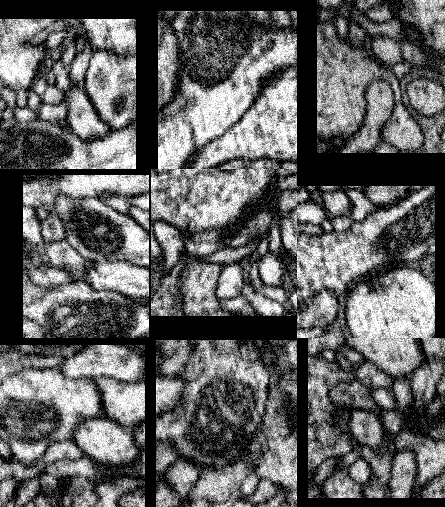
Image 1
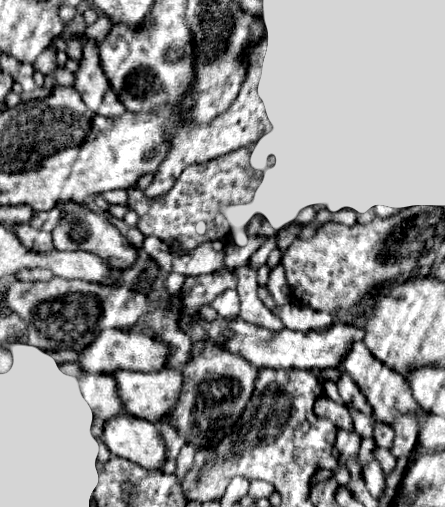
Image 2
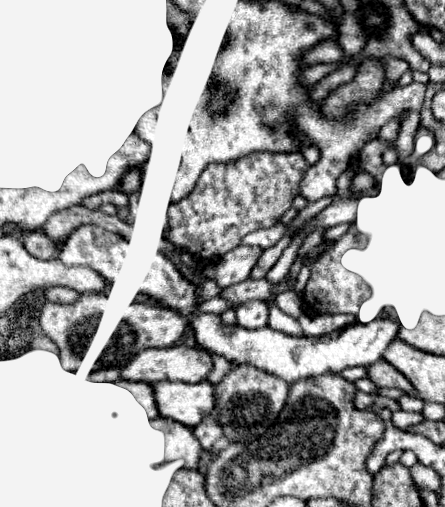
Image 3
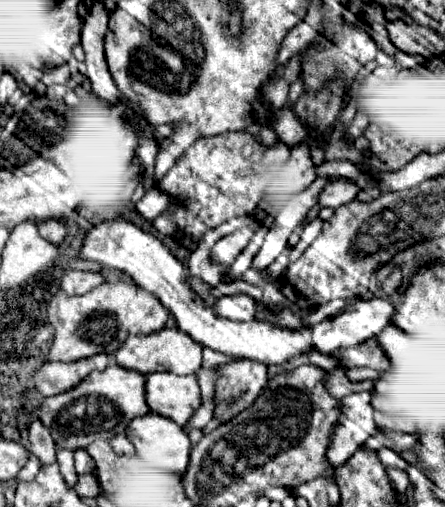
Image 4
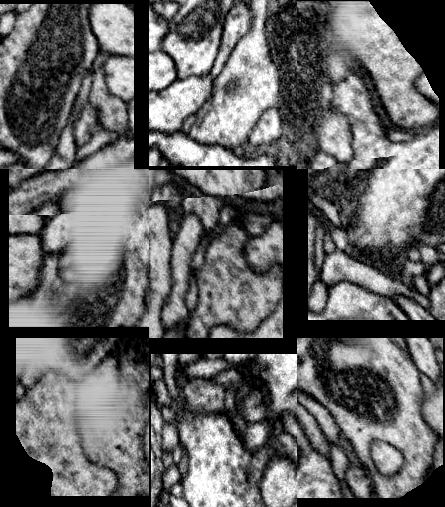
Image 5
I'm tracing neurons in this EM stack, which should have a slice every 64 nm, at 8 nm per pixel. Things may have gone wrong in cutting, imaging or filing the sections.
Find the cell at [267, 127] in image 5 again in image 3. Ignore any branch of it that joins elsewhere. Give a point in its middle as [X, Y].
[61, 295]

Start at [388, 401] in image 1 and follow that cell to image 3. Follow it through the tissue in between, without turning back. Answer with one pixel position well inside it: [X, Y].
[411, 403]

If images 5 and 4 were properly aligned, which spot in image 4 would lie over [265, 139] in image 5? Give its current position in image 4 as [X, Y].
[95, 274]

